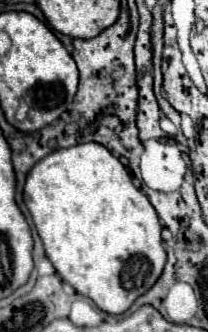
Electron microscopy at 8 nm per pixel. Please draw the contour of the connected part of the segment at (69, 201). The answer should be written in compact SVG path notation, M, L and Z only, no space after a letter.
M88 142L54 150L28 172L22 198L60 280L90 298L102 312L124 314L162 274L166 252L162 248L158 214L146 194L132 184L130 172L104 146Z

